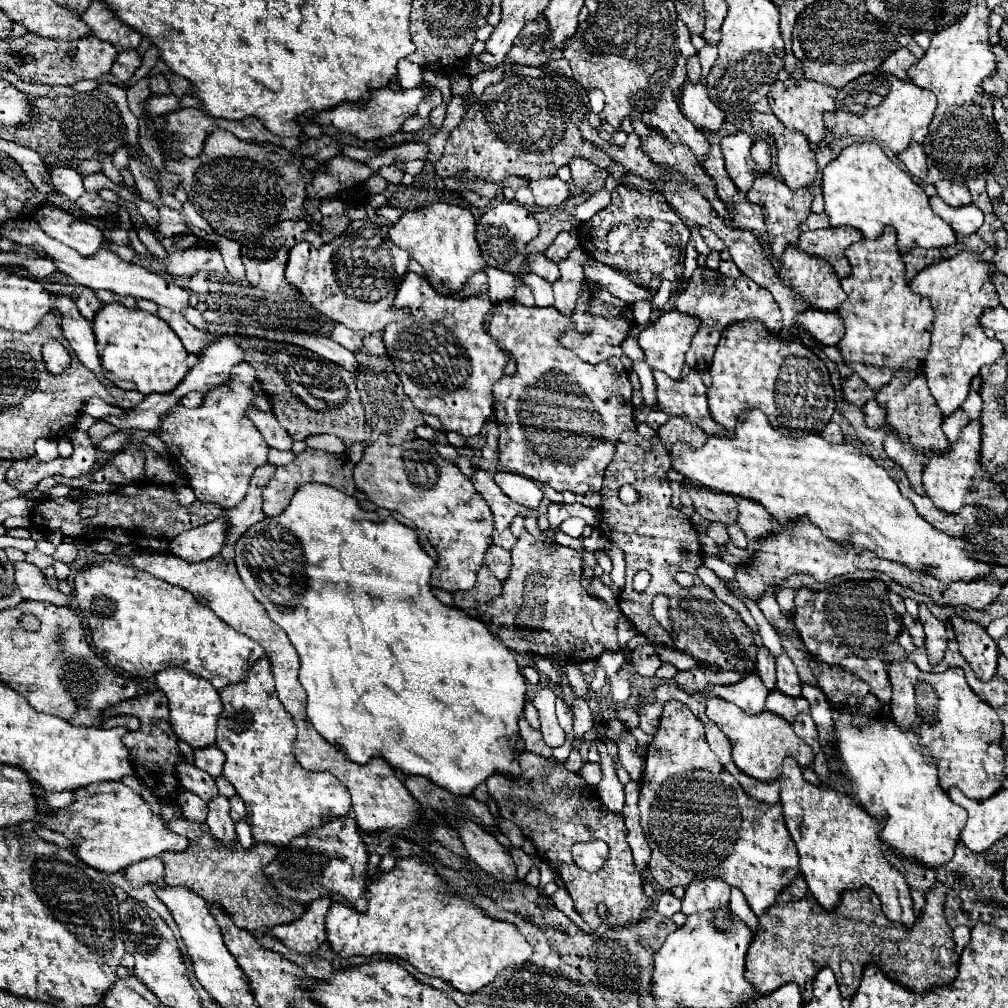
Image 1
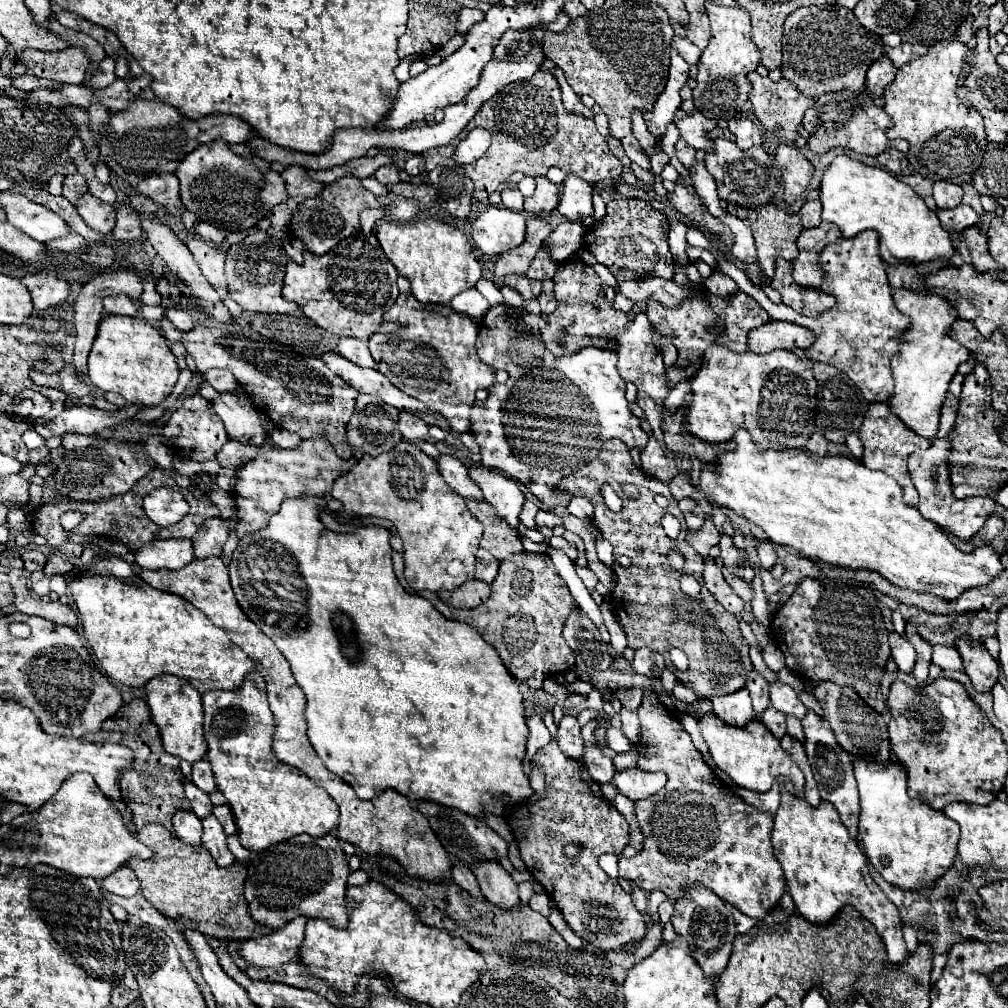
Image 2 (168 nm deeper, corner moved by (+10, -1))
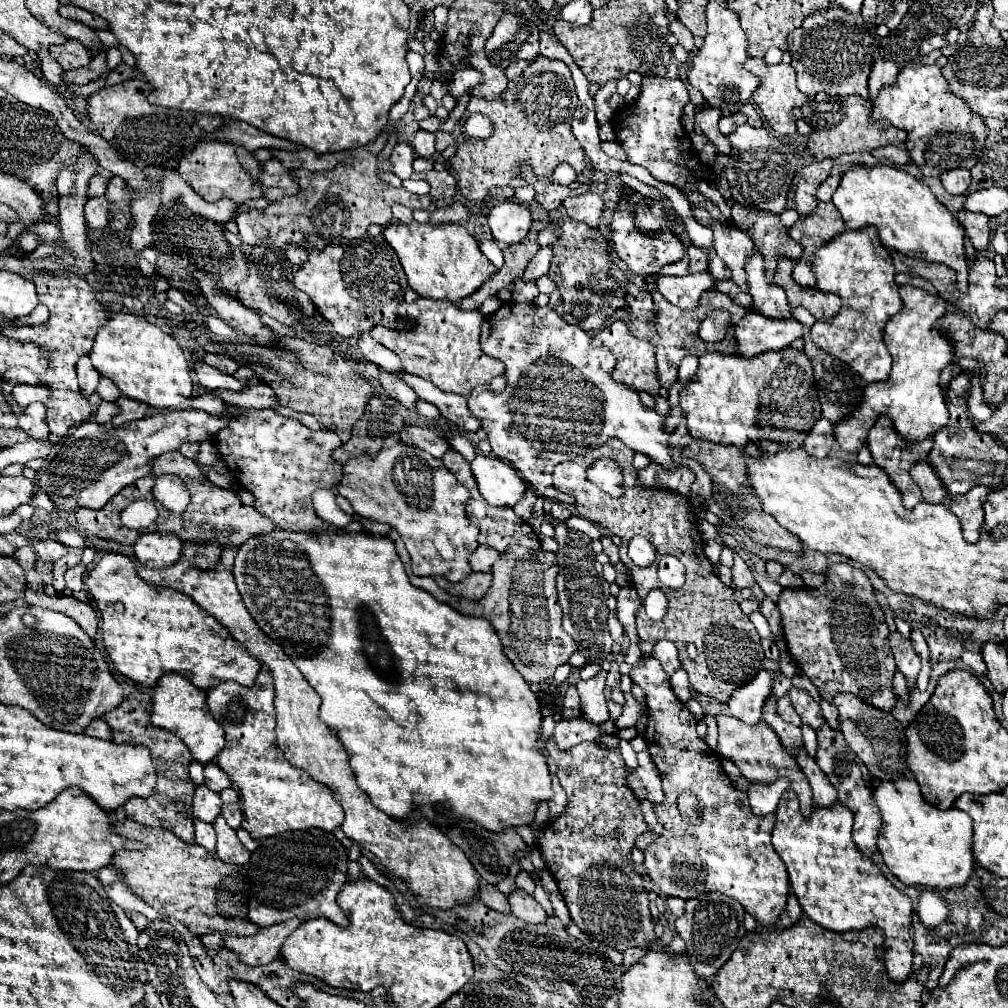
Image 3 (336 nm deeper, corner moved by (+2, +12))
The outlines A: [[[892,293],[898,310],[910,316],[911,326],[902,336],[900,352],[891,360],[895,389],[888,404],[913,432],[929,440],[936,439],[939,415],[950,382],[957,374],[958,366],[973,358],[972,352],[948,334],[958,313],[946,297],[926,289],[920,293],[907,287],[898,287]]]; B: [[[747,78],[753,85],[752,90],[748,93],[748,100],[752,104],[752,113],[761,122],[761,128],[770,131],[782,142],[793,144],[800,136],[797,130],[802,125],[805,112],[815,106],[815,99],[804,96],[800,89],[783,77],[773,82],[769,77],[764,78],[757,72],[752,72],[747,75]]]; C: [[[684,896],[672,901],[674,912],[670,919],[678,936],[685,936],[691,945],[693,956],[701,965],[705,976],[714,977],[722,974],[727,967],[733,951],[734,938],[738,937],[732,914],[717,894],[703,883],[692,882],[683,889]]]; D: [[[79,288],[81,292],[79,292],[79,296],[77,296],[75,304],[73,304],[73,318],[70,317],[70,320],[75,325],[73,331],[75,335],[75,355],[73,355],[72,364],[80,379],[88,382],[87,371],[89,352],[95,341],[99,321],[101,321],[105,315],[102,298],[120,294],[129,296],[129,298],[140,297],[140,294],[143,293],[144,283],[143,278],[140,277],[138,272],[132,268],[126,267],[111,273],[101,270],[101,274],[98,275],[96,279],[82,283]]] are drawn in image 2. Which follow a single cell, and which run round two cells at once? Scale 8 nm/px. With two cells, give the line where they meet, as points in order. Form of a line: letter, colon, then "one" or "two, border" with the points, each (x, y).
A: one
B: one
C: one
D: one

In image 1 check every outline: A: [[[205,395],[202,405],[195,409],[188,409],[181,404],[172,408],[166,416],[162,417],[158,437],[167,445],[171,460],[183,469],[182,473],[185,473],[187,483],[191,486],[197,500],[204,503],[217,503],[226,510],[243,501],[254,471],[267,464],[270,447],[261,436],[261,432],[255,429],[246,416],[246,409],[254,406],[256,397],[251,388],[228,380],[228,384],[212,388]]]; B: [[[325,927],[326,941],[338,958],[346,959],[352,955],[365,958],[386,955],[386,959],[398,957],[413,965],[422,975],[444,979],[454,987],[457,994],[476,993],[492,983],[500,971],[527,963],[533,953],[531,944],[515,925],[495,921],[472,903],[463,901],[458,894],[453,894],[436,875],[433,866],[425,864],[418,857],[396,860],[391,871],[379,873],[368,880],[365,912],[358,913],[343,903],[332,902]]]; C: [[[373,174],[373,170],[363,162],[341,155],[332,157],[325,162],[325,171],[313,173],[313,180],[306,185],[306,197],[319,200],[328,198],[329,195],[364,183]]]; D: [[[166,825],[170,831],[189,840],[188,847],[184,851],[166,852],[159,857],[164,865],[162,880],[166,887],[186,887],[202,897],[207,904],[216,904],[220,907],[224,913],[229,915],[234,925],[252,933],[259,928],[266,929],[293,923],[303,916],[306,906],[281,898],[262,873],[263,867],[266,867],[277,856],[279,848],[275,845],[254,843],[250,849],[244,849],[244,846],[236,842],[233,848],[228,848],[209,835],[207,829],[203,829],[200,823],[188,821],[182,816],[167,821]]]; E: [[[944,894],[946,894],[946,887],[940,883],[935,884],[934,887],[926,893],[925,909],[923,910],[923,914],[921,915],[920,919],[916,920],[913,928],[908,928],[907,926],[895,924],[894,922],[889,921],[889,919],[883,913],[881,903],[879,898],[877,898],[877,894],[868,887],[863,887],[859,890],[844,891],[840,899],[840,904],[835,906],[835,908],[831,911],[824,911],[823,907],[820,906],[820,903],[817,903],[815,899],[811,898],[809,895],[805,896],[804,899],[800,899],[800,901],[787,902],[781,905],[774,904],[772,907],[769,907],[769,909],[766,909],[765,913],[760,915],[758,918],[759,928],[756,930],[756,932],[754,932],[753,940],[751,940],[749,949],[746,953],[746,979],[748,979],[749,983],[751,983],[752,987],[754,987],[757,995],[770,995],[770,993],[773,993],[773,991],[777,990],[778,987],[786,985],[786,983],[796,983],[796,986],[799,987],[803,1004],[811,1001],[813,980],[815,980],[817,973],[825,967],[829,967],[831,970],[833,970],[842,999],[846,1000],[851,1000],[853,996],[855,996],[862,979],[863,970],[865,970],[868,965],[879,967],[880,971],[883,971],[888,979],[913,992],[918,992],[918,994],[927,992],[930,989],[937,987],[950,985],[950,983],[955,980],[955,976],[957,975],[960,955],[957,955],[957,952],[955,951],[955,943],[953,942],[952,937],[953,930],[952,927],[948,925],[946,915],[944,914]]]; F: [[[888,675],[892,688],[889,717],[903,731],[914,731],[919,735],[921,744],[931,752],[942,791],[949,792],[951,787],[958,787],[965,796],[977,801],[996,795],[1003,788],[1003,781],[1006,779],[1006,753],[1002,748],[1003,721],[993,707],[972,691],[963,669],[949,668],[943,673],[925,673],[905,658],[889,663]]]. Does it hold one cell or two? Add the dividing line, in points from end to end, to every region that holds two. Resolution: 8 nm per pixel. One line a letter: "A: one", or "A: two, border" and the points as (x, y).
A: one
B: one
C: one
D: one
E: one
F: one

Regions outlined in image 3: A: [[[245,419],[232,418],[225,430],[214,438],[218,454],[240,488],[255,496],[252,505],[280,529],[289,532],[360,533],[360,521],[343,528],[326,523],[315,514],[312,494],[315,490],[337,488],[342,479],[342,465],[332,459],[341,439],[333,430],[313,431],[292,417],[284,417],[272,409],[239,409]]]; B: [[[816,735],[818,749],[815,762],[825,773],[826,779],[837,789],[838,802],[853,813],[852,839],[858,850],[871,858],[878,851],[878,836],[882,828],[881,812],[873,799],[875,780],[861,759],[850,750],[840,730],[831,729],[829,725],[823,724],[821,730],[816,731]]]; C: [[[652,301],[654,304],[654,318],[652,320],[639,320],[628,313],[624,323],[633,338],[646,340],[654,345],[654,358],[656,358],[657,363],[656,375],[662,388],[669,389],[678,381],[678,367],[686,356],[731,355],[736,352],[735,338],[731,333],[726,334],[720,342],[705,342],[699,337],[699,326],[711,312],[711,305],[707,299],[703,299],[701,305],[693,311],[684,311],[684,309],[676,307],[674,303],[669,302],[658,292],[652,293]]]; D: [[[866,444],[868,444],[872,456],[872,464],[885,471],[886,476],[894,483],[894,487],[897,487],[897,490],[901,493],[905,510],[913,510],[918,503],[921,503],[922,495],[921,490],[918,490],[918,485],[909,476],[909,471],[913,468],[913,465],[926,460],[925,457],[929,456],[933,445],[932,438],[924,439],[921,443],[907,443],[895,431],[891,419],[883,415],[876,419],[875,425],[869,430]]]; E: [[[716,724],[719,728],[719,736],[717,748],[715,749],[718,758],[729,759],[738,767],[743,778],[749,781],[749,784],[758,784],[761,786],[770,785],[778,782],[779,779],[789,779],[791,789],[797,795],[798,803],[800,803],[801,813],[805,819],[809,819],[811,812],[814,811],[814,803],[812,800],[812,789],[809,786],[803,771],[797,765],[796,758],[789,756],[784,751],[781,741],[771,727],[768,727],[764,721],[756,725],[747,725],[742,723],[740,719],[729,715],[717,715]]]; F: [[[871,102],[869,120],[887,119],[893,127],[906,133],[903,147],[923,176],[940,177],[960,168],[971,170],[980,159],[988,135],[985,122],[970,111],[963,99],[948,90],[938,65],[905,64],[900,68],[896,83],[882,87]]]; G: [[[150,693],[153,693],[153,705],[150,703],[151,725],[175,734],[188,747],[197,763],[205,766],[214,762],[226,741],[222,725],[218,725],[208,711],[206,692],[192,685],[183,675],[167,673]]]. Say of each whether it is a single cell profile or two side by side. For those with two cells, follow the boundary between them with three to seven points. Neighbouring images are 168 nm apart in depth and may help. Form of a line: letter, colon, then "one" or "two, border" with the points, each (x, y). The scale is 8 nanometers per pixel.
A: one
B: one
C: one
D: one
E: one
F: one
G: one

